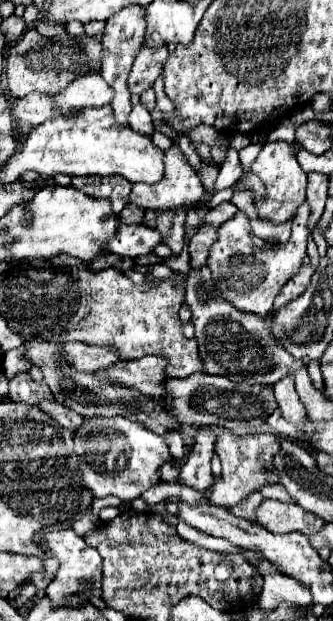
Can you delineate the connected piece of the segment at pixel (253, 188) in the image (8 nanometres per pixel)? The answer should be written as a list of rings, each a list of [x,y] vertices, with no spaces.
[[[244,174],[244,176],[234,184],[234,188],[236,188],[238,192],[250,194],[250,198],[264,198],[264,196],[266,196],[266,188],[264,188],[262,180],[260,180],[258,176],[254,176],[254,174]]]

